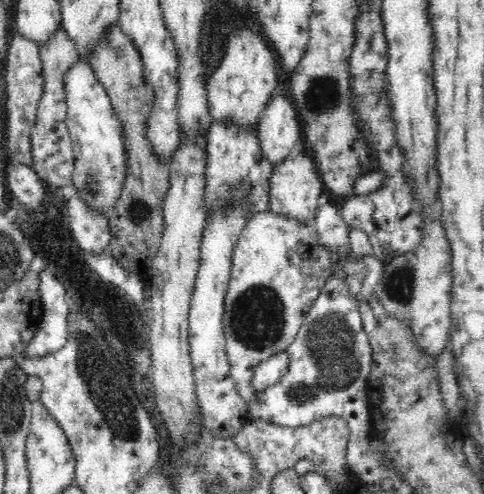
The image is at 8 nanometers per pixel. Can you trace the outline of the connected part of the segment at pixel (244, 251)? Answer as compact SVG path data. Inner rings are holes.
M271 210L257 212L247 223L242 230L240 238L236 243L236 246L233 250L232 256L232 268L230 272L230 280L228 280L228 290L226 292L225 298L225 310L223 314L223 328L225 333L225 341L226 341L226 350L229 358L229 363L231 366L231 375L232 379L235 380L236 390L239 392L239 395L242 397L242 400L248 405L250 402L256 398L256 393L254 392L254 387L252 387L252 378L254 378L254 370L255 368L270 356L274 356L277 352L286 351L288 346L292 344L294 337L300 331L302 327L302 323L306 318L306 314L308 314L308 310L310 310L310 306L316 298L318 298L318 294L320 294L322 290L322 286L326 284L326 280L332 276L332 272L334 272L334 264L338 264L338 255L334 255L334 253L330 252L330 249L326 249L322 243L320 242L320 235L318 235L318 229L316 229L316 225L314 222L312 224L308 224L308 226L299 226L298 221L296 219L286 219L286 217L282 215L276 215L276 213L272 213Z

